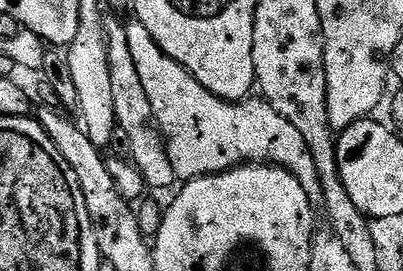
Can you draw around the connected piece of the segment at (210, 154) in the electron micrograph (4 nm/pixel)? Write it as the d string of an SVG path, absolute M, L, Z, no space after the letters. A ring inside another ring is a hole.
M137 25L128 28L131 56L134 58L135 68L138 69L139 80L146 89L147 99L153 110L153 118L164 136L164 144L168 148L169 165L174 176L181 181L202 179L205 175L219 175L223 169L232 169L242 165L276 165L289 171L300 181L310 200L322 198L321 181L317 175L316 163L312 153L306 149L306 143L291 124L276 109L265 101L253 103L245 101L226 103L218 95L212 95L195 76L180 67L169 55L158 47L150 35L144 34Z

